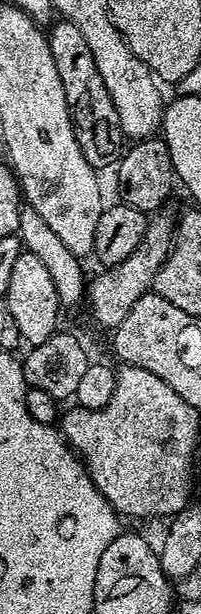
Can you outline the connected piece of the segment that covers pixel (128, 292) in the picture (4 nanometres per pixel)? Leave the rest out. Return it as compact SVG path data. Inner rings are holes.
M155 212L147 219L145 236L141 236L141 244L133 252L133 256L128 256L126 260L121 260L121 264L108 266L100 269L100 274L95 279L90 279L85 290L86 305L91 305L91 314L103 326L114 328L129 316L133 309L133 304L141 300L141 296L152 293L155 285L157 272L165 264L165 260L171 254L171 249L175 246L175 232L177 229L177 218L173 213Z

